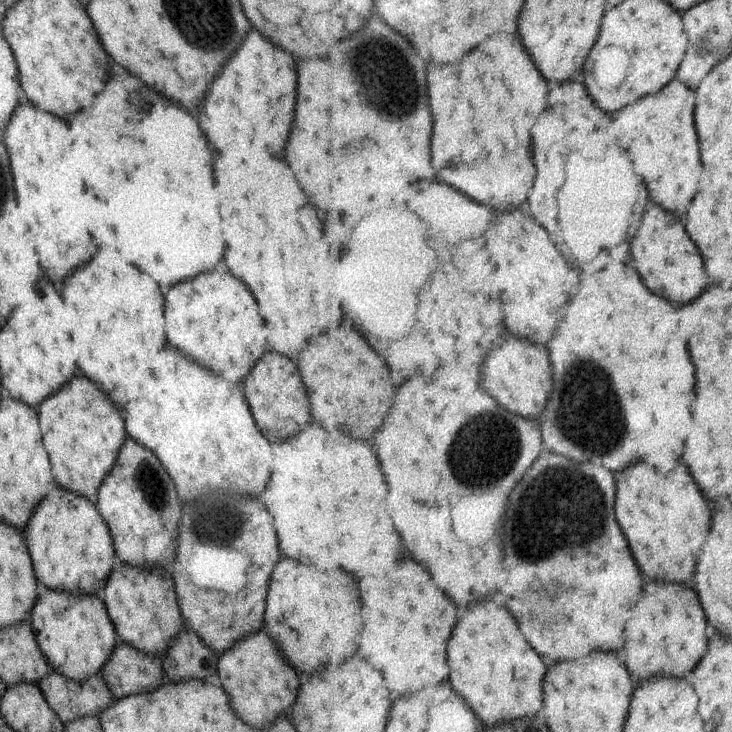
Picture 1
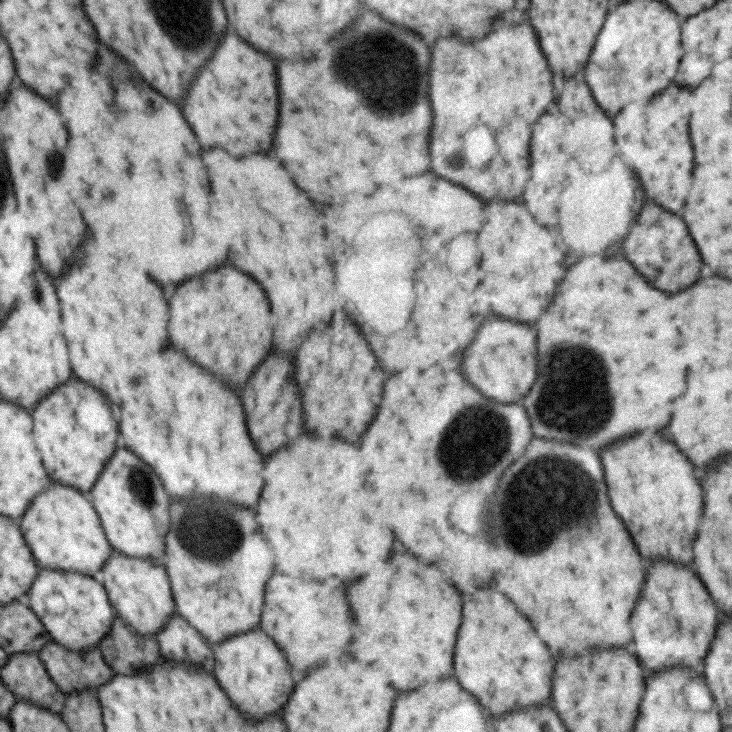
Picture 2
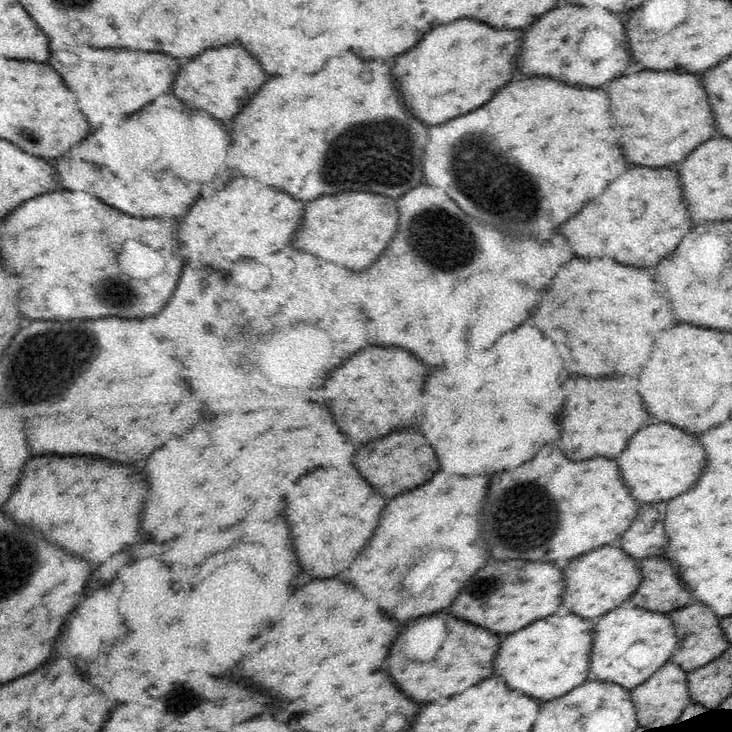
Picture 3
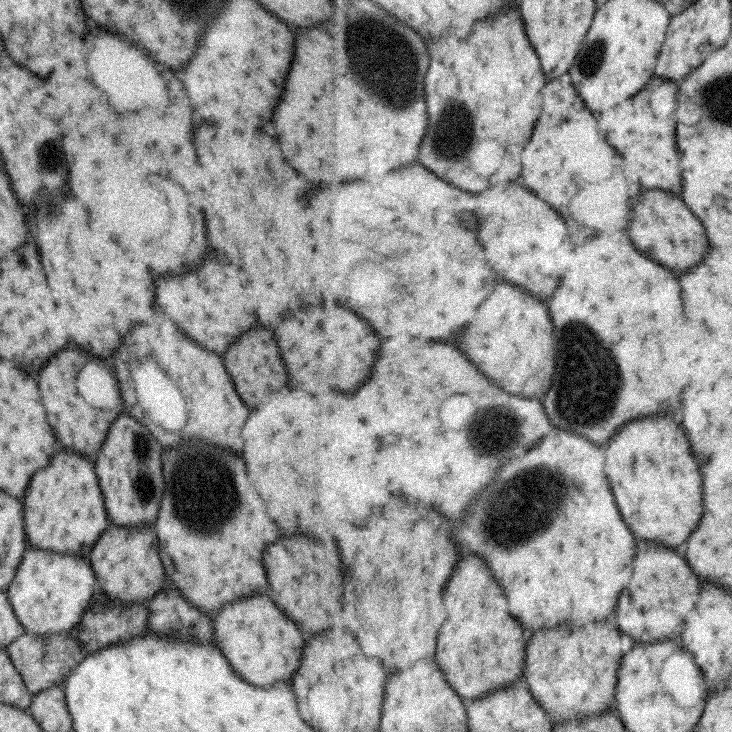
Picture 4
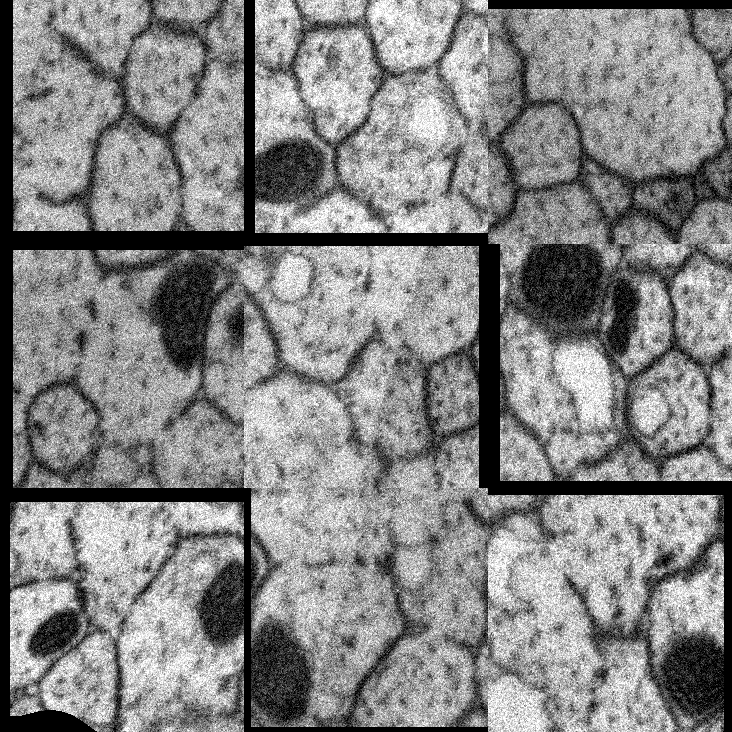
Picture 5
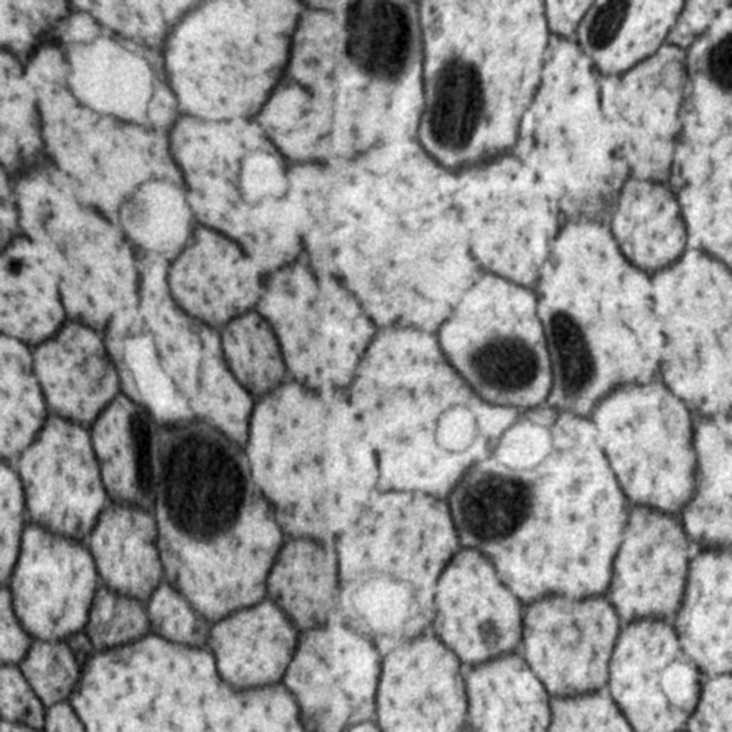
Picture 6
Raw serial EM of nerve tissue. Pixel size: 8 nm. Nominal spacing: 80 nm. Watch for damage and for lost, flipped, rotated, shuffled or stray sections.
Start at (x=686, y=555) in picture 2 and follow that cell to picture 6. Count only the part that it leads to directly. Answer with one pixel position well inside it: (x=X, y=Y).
(x=647, y=429)

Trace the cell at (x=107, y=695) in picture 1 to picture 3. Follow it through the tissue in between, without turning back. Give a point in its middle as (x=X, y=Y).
(x=700, y=641)

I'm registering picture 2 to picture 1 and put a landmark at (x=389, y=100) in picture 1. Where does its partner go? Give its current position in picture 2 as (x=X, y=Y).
(x=390, y=103)

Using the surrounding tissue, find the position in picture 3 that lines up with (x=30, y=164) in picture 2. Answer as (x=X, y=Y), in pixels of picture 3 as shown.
(x=185, y=724)

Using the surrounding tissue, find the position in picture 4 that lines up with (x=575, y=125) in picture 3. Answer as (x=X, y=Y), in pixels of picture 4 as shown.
(x=582, y=598)

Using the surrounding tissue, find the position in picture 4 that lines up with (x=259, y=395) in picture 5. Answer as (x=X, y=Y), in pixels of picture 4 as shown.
(x=458, y=304)

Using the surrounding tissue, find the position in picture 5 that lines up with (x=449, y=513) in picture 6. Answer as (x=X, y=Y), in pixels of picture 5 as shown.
(x=337, y=184)

